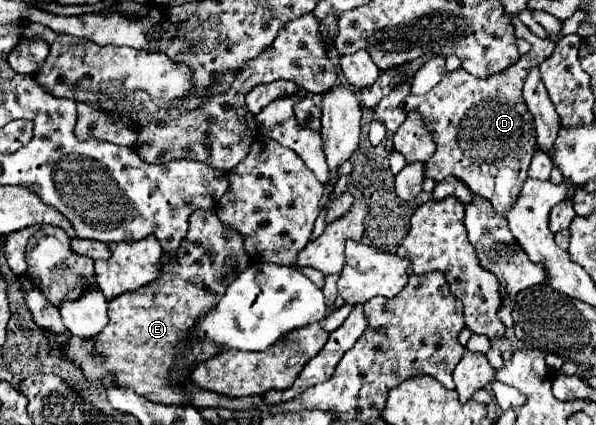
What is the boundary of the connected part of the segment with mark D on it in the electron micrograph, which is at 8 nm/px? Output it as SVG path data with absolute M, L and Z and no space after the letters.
M529 29L527 41L531 43L531 51L521 55L519 61L505 71L479 79L463 69L455 69L427 95L407 95L403 99L405 111L415 109L425 117L427 129L433 133L437 145L433 157L425 163L425 177L435 181L443 181L449 175L463 179L473 193L489 199L495 213L503 217L517 201L537 149L533 115L527 111L521 89L529 71L547 59L555 47L553 41L539 39Z

